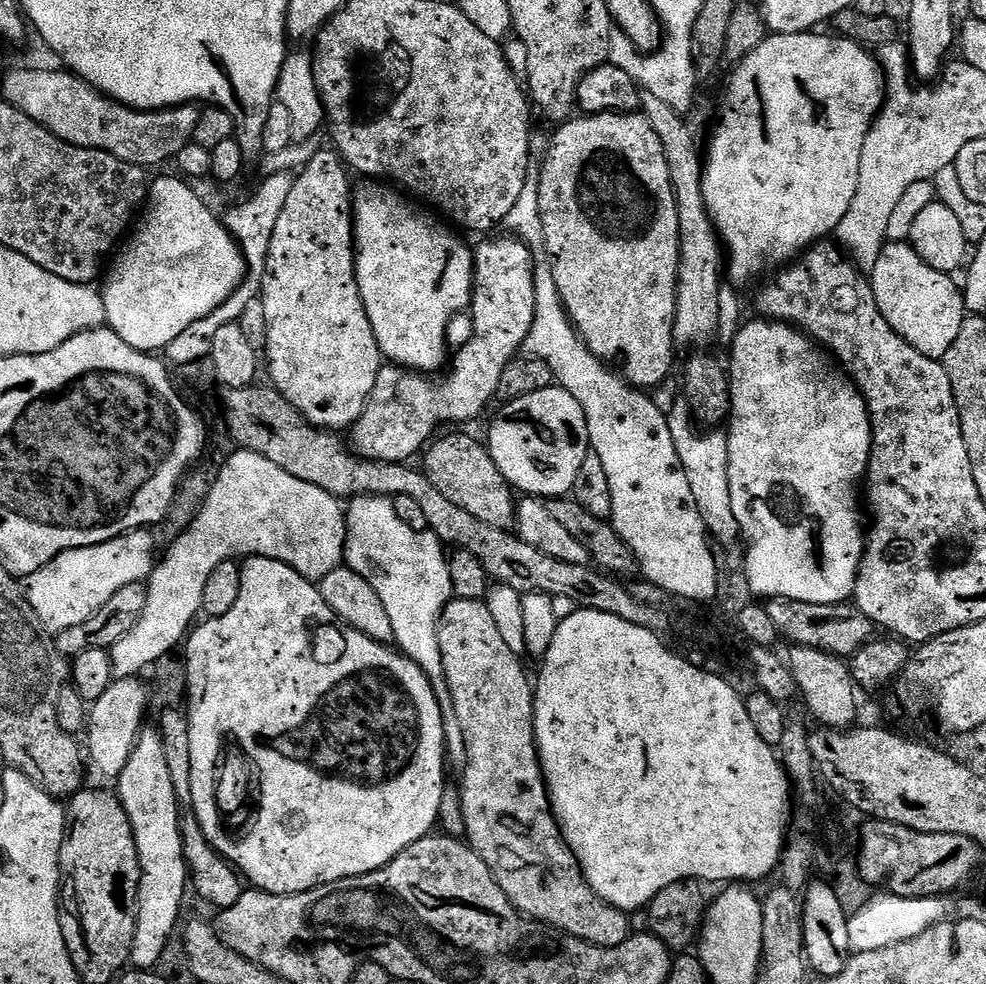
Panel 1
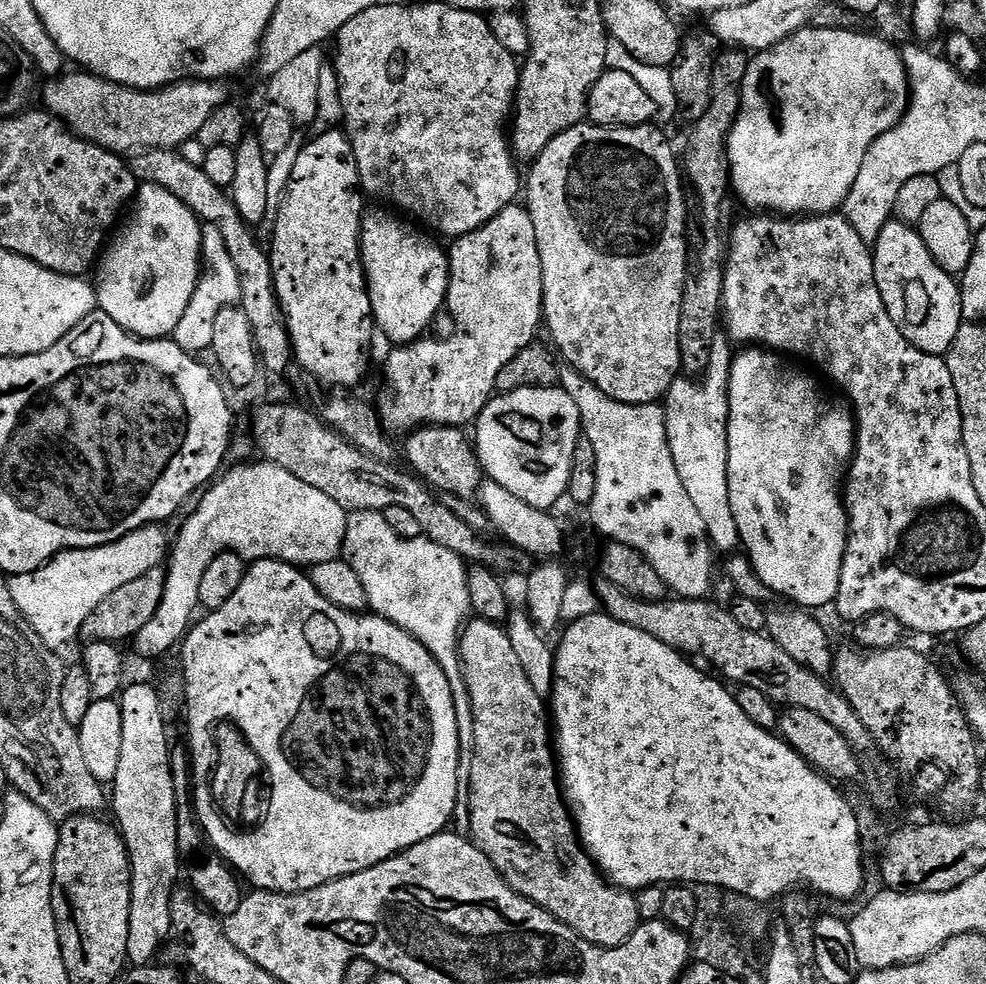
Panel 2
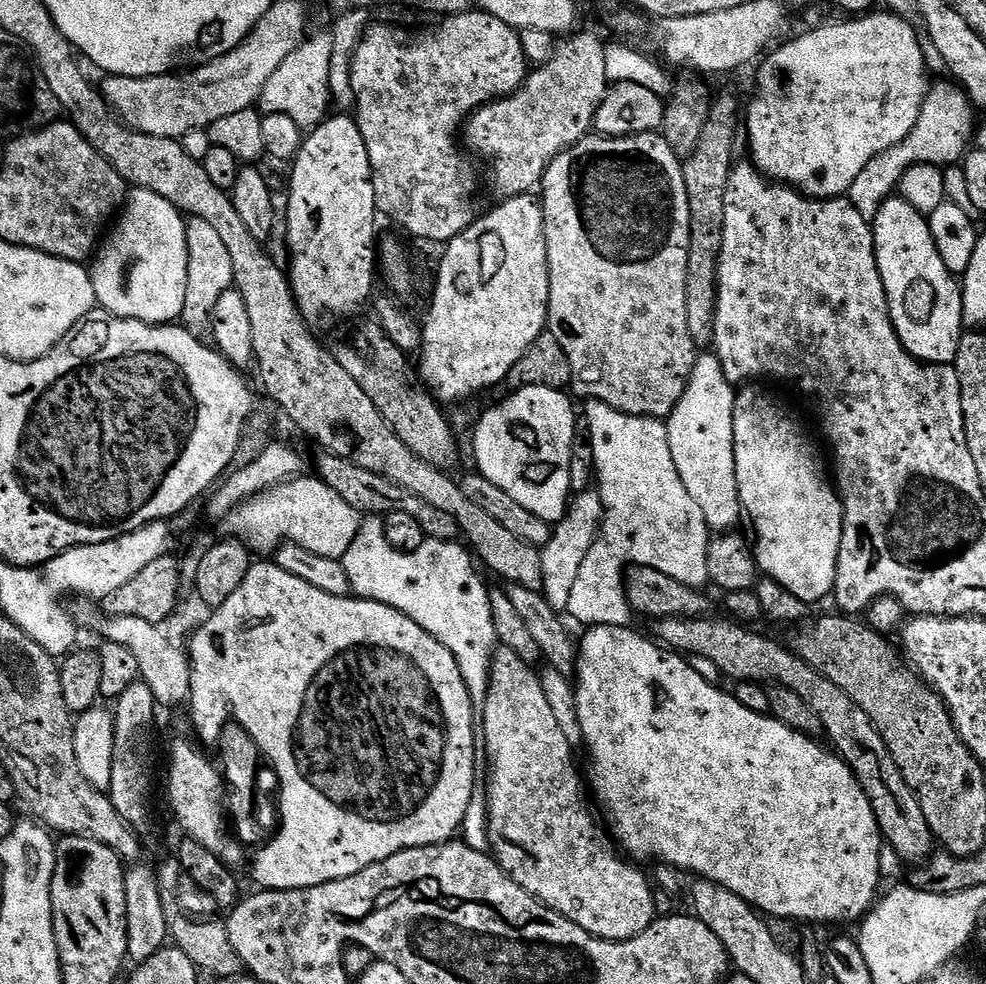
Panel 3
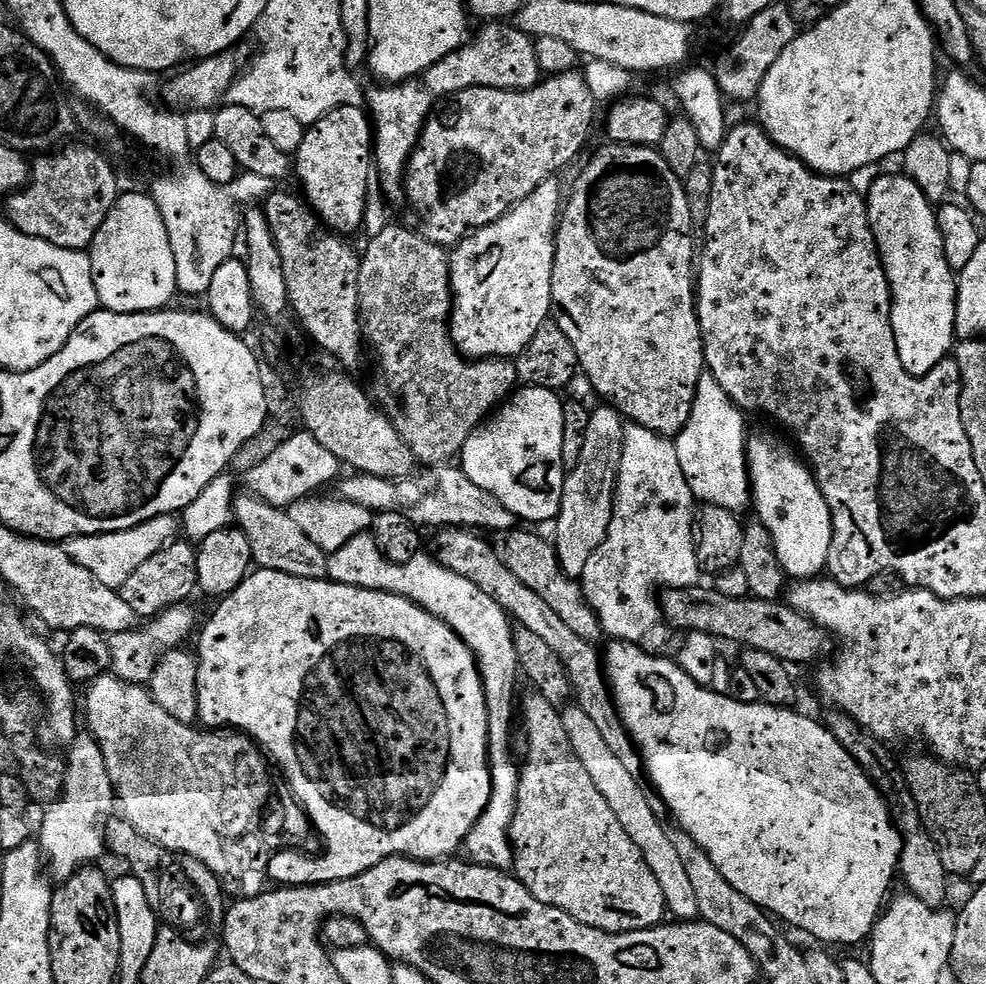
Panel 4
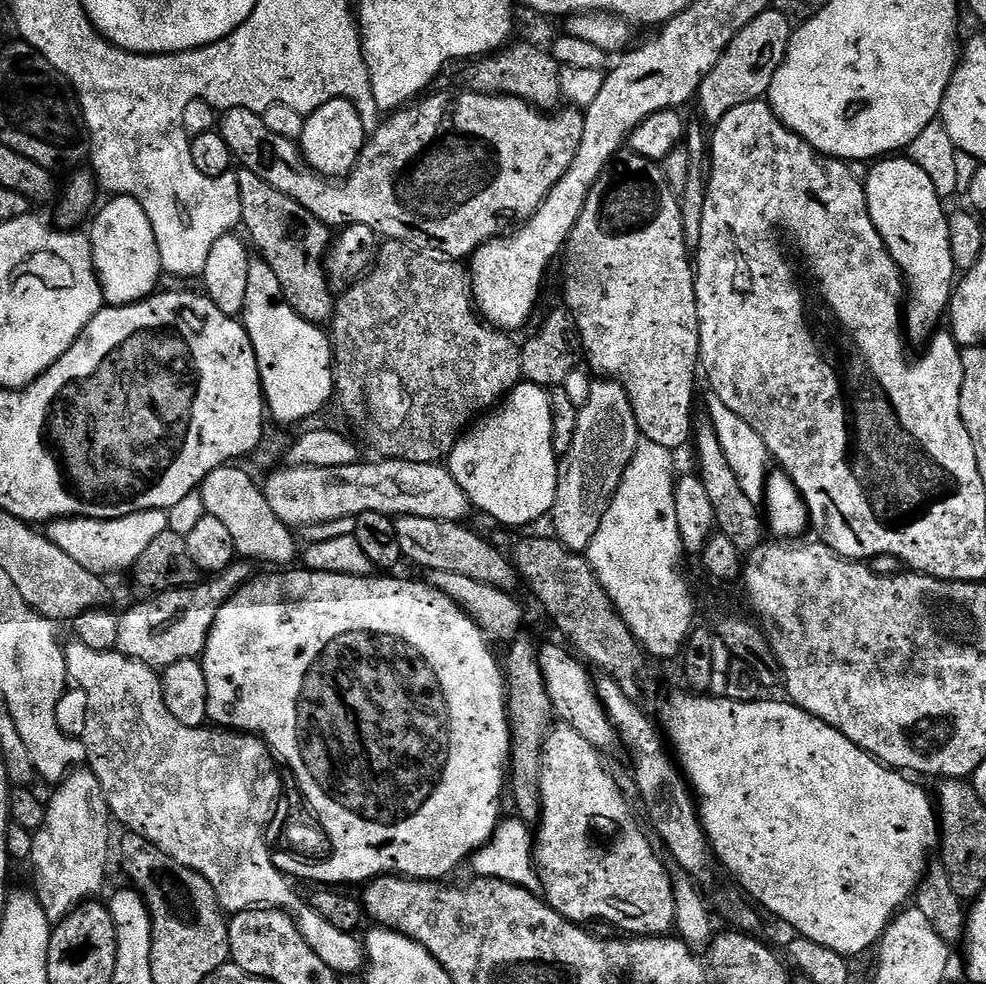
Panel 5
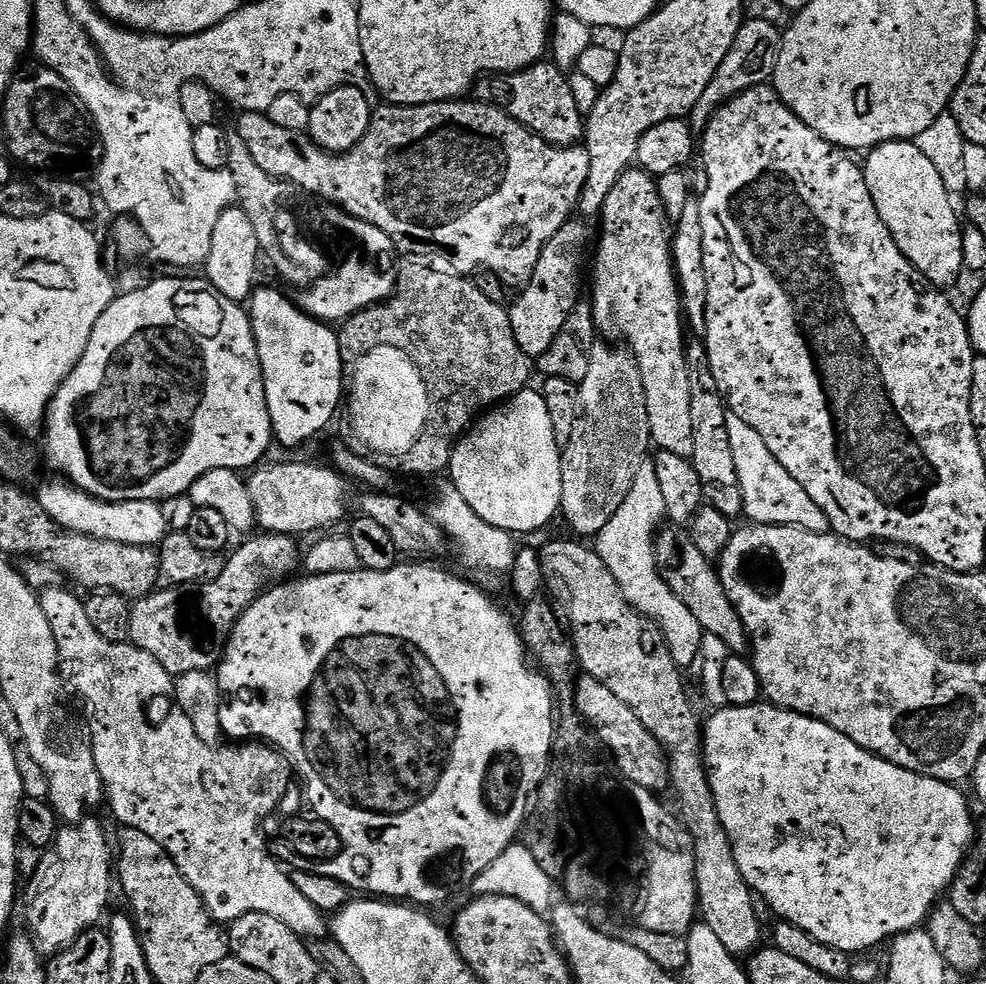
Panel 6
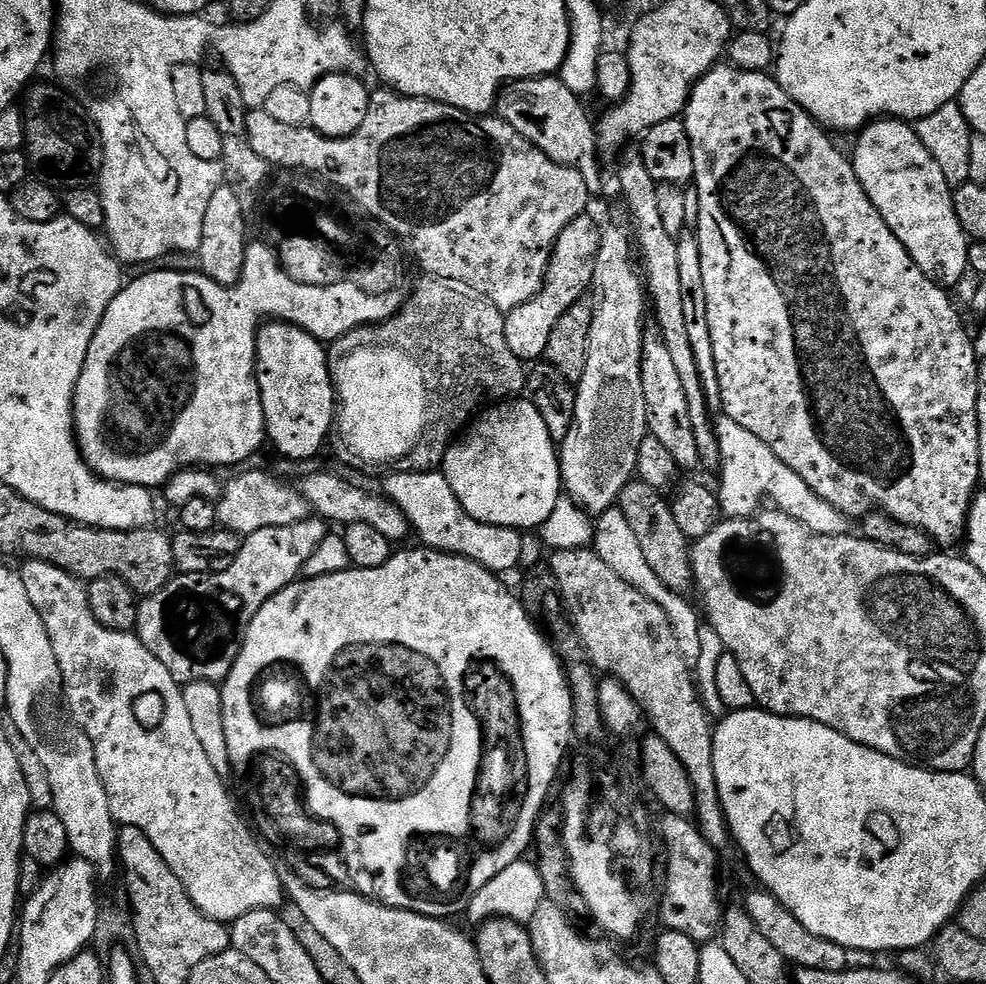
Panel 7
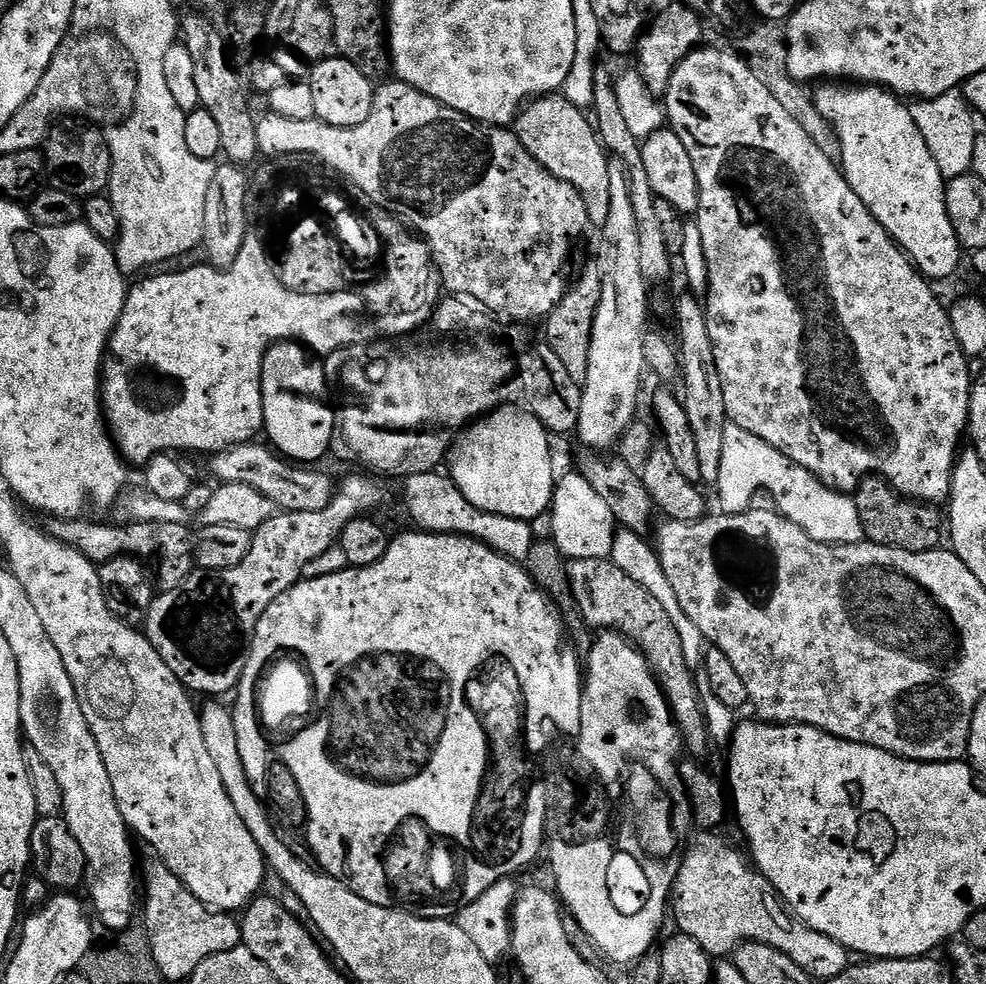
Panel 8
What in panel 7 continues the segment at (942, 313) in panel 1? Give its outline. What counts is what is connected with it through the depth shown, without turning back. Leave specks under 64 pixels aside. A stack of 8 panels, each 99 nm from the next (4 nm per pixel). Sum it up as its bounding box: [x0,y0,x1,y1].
[850,118,970,290]

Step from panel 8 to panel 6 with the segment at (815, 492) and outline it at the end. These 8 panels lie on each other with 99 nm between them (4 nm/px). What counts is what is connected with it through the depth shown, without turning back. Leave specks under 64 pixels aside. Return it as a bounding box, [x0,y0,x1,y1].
[726,415,829,532]

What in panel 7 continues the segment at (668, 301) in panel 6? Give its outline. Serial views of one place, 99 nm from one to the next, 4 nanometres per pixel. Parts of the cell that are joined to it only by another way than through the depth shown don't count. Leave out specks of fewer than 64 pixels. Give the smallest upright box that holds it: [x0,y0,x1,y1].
[642,326,700,472]

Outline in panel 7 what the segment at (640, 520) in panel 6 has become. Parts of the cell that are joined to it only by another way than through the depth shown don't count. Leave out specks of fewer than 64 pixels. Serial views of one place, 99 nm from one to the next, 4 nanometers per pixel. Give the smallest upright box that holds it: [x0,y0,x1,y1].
[594,507,702,670]

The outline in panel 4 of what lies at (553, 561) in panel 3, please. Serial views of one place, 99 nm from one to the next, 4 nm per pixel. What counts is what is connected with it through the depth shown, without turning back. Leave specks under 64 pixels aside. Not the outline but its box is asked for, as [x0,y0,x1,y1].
[554,406,626,578]

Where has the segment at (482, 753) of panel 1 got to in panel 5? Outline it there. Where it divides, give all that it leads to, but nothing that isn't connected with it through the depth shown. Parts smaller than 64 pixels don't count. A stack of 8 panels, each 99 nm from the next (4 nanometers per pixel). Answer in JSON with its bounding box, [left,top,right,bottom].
[534,723,674,938]

